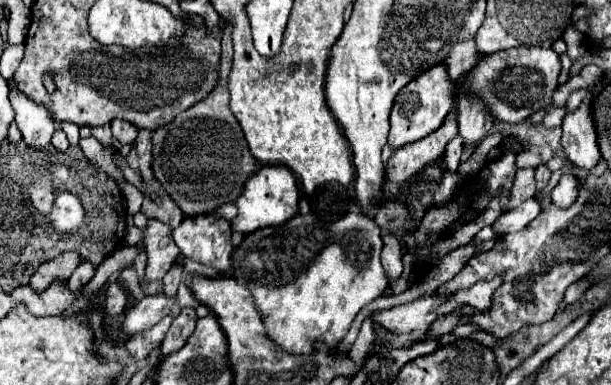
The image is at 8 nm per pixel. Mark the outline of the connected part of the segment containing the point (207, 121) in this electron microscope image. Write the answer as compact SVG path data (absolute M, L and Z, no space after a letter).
M224 26L218 84L204 100L180 112L170 124L162 126L152 138L154 176L162 184L162 188L172 196L172 200L180 206L180 210L184 210L186 216L210 214L222 204L234 202L240 196L244 182L258 168L258 162L254 160L254 156L250 156L248 144L244 142L242 128L228 108L226 80L230 72L230 62L232 62L232 40L230 28Z

